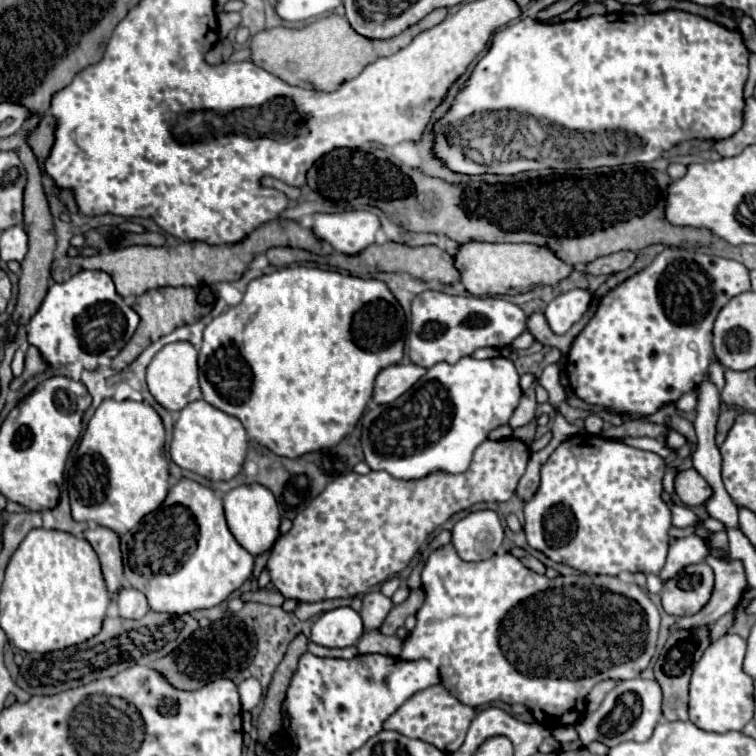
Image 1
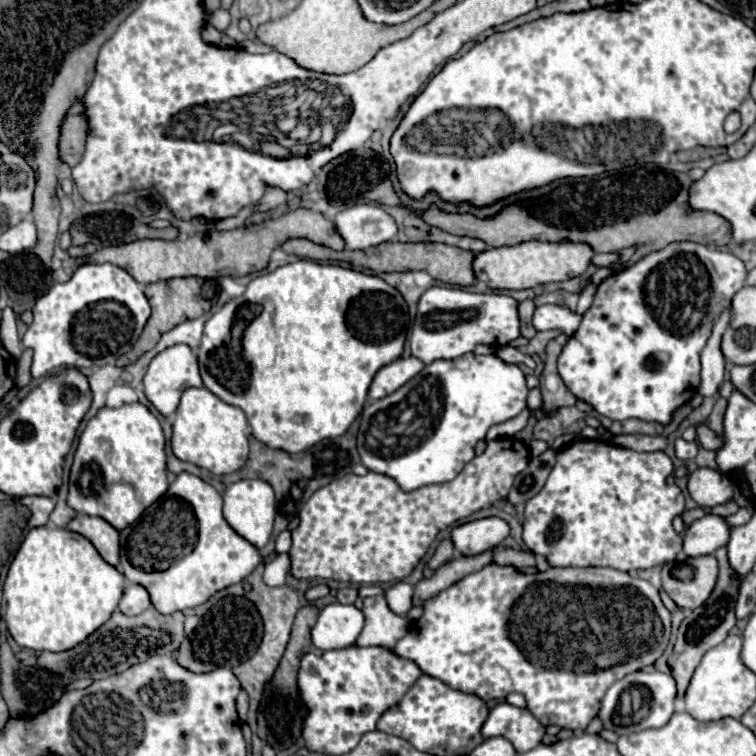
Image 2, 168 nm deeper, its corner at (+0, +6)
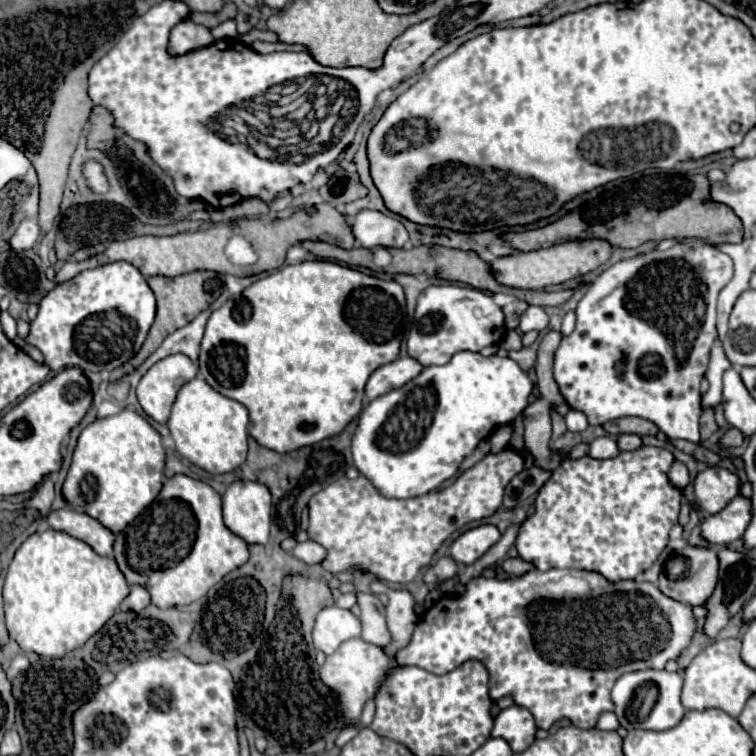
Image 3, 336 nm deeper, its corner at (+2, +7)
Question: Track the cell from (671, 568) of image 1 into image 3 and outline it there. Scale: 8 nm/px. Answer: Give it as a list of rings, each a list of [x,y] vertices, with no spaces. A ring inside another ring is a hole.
[[[738,495],[720,513],[708,515],[700,527],[706,541],[728,545],[742,537],[746,525],[750,525],[750,499]]]

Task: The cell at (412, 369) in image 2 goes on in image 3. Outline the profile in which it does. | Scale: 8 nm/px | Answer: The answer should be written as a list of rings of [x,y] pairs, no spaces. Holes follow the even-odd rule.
[[[402,357],[384,367],[378,367],[366,383],[366,397],[376,399],[380,395],[386,395],[392,389],[398,389],[408,381],[412,381],[420,371],[422,365],[412,357]]]

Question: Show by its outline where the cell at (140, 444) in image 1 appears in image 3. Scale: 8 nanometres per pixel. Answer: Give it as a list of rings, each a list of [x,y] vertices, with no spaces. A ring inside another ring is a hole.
[[[124,409],[114,417],[96,419],[78,437],[62,495],[76,511],[94,517],[108,531],[120,533],[160,493],[166,480],[165,458],[160,433],[136,411]]]

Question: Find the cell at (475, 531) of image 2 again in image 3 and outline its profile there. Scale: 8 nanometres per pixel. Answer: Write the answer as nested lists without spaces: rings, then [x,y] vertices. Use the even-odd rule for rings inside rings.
[[[480,525],[466,533],[462,533],[450,547],[450,555],[456,563],[472,565],[478,557],[482,557],[496,541],[500,539],[500,531],[494,525]]]

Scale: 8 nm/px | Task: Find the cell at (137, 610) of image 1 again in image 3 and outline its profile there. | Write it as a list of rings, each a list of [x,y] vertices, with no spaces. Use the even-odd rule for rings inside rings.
[[[134,585],[134,587],[130,587],[130,593],[128,593],[128,597],[122,601],[122,605],[120,605],[120,609],[122,611],[142,611],[146,605],[150,605],[150,595],[148,595],[148,591],[144,589],[144,587],[140,587],[140,585]]]

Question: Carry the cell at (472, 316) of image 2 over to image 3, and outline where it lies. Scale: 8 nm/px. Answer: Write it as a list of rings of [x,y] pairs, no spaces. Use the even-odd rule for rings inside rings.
[[[432,285],[420,293],[414,325],[408,337],[408,355],[420,365],[444,365],[458,351],[482,351],[504,337],[504,315],[494,299],[472,287]]]

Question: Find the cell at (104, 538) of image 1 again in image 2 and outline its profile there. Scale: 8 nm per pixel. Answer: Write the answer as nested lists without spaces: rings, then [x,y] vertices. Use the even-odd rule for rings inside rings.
[[[76,516],[68,524],[68,530],[78,532],[84,538],[88,538],[108,564],[112,564],[112,566],[120,564],[120,560],[118,560],[118,550],[120,550],[120,546],[118,546],[118,530],[114,526],[110,526],[108,522],[104,522],[102,518]]]

